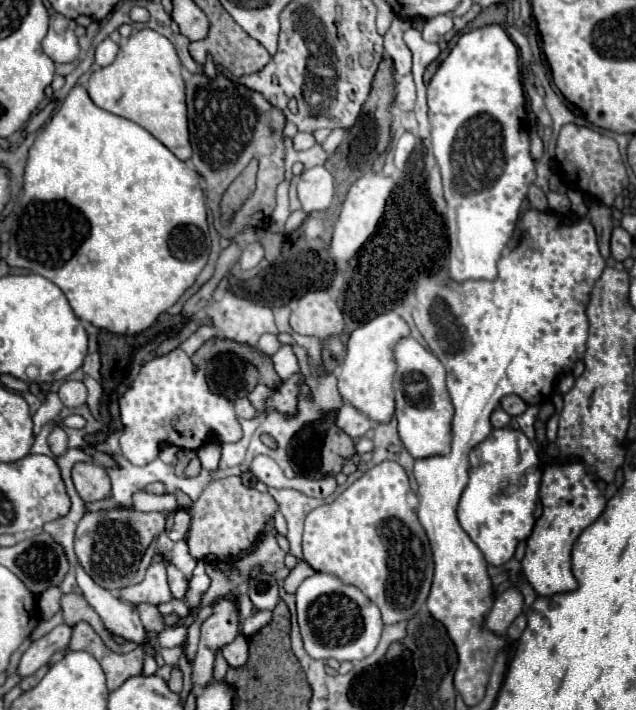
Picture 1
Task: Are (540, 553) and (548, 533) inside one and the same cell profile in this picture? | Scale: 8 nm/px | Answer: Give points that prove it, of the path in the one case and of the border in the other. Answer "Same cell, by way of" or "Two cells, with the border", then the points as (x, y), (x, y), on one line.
Same cell, by way of (542, 541)

